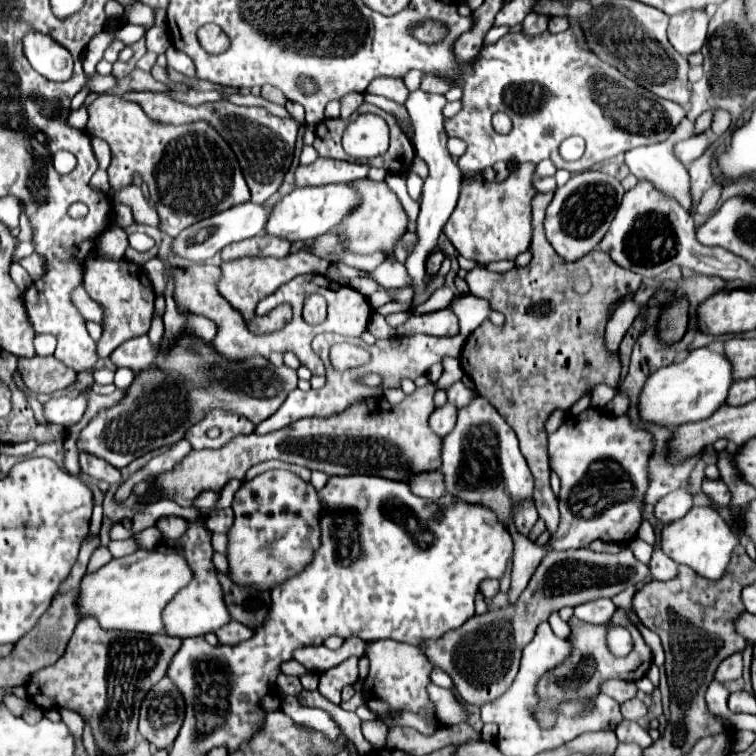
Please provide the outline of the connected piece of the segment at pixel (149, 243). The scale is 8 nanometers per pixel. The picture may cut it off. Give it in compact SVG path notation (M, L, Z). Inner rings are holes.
M133 232L133 234L129 234L129 246L135 248L137 252L147 252L155 246L155 242L153 242L153 238L149 238L143 232Z

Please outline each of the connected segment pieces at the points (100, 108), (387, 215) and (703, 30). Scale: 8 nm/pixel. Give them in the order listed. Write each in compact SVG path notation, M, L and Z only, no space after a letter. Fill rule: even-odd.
M101 94L97 100L89 104L87 132L93 134L95 138L105 140L111 148L111 166L107 168L111 190L117 192L121 188L131 186L133 174L141 174L143 182L149 188L157 214L161 218L161 230L173 238L179 236L181 230L193 226L195 222L249 200L249 188L241 174L241 168L239 168L239 162L233 150L221 138L221 134L207 122L195 122L195 124L185 124L185 126L161 124L157 120L151 120L139 108L139 104L125 102L115 94Z
M365 178L353 182L353 186L357 188L357 192L361 192L361 196L365 196L365 204L361 204L361 208L357 208L357 212L353 212L353 216L349 216L349 220L345 220L343 224L343 236L349 244L349 250L361 254L381 250L385 254L391 254L393 244L401 238L401 234L407 228L407 214L399 198L387 188L385 182L373 182Z
M687 10L687 12L675 14L667 30L671 46L683 56L699 52L707 38L709 20L711 16L707 14L707 10Z

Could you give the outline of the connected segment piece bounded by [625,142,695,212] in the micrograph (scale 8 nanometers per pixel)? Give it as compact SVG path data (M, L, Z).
M671 142L633 148L625 154L625 164L639 180L651 182L665 198L679 202L687 212L693 210L691 182L687 168L673 156Z

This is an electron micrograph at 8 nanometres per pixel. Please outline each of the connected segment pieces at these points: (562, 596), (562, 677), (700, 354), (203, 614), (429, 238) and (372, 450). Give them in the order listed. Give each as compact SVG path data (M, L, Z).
M589 548L551 552L543 558L525 592L513 608L489 610L483 616L469 618L461 628L447 632L445 640L437 640L425 656L431 664L445 670L467 704L483 706L495 702L513 684L519 670L519 640L531 640L537 626L549 620L551 612L563 606L585 604L595 598L613 598L627 586L637 586L649 574L649 566L639 564L629 548L617 554L593 552Z
M622 608L616 610L611 621L613 624L629 628L629 632L633 636L633 650L627 656L615 656L609 652L606 626L585 624L577 618L569 620L569 626L571 626L569 642L573 644L573 656L569 658L569 664L565 664L565 668L557 668L557 672L549 672L549 676L545 676L545 680L541 680L541 708L537 710L537 720L541 720L541 726L549 728L549 724L553 724L553 708L557 708L557 704L563 700L595 696L595 694L599 694L599 684L605 680L611 680L611 678L635 682L647 674L649 666L653 664L653 654L651 654L651 648L647 646L647 642L643 640L643 636L639 634L639 630L629 624L625 610Z
M697 348L683 362L677 364L673 362L649 376L639 396L639 412L645 422L677 428L687 422L709 418L719 406L725 404L731 386L733 386L733 364L725 356L725 352Z
M191 522L187 534L179 540L179 552L189 560L195 578L189 588L183 588L165 608L165 630L171 636L177 638L193 638L193 636L205 636L207 632L217 632L225 624L231 622L221 582L215 574L213 566L213 548L211 548L211 532L201 522Z
M415 90L409 94L407 102L405 102L405 108L411 116L411 122L413 122L413 130L415 130L415 136L413 136L413 146L415 146L415 154L425 160L425 164L429 166L429 176L425 180L425 186L423 186L423 194L421 194L421 212L419 212L419 218L417 218L417 244L413 248L413 252L409 252L407 260L405 260L405 268L407 268L407 274L411 278L411 288L415 290L415 294L423 294L427 290L427 284L429 284L429 276L427 276L427 270L425 270L425 260L429 258L429 254L437 248L437 242L439 242L439 236L443 232L443 226L445 222L449 220L455 204L457 204L457 198L459 198L459 188L461 188L461 170L459 166L451 160L449 152L447 152L447 134L443 130L443 106L447 104L445 96L441 94L431 94L431 92L423 92L423 90Z
M429 382L413 394L407 394L401 404L389 404L383 396L367 398L345 412L325 418L301 418L265 436L237 436L237 440L217 452L193 450L173 472L157 476L155 482L165 480L169 488L177 488L177 496L171 500L183 508L191 508L191 502L203 490L219 492L233 478L245 482L245 474L251 466L271 458L319 470L327 476L377 474L381 478L409 482L415 474L441 468L441 436L437 436L429 426L429 416L435 410L435 392L437 386Z

